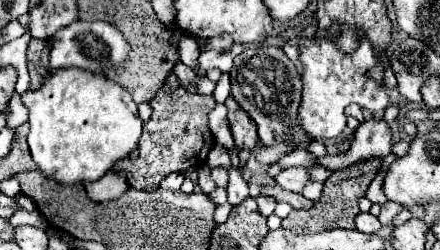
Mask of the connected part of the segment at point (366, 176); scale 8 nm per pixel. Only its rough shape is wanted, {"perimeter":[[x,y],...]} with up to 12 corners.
{"perimeter":[[380,158],[330,174],[310,210],[292,210],[282,228],[316,234],[354,228],[358,198]]}

